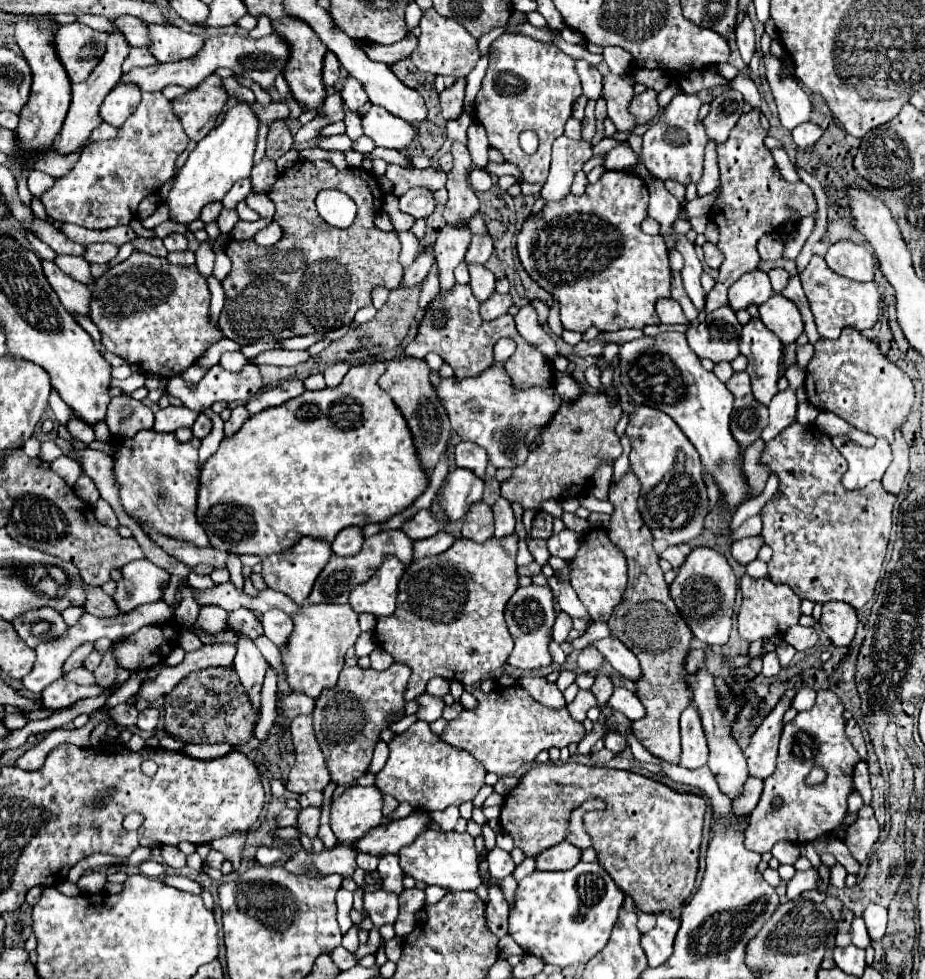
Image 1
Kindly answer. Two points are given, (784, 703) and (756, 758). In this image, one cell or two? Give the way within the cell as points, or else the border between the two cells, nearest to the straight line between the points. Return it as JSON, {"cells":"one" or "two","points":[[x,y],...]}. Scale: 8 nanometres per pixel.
{"cells":"one","points":[[764,727]]}

